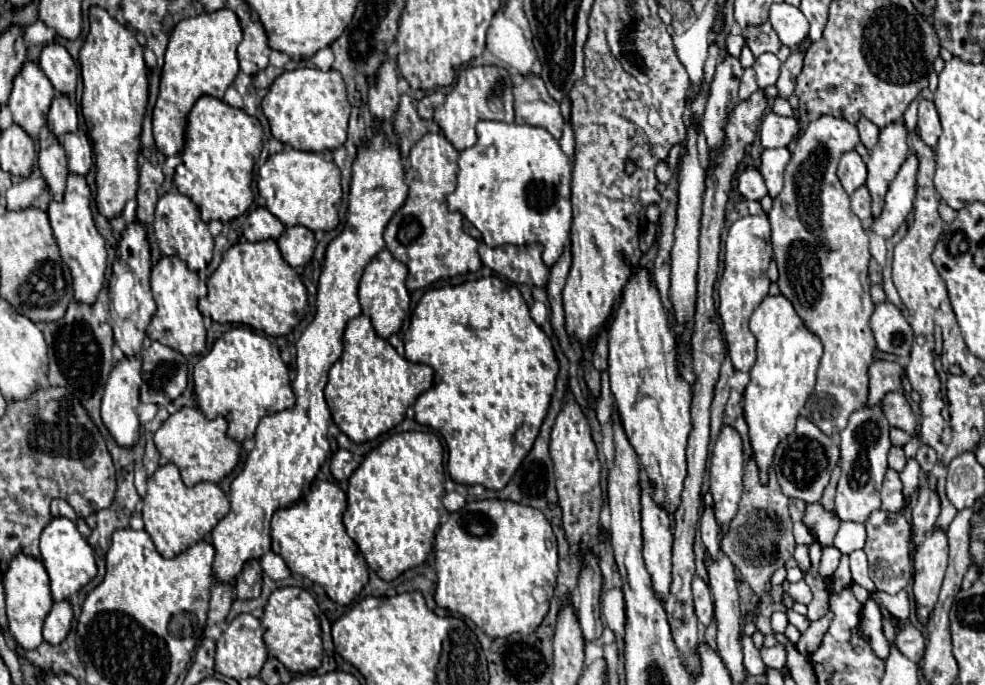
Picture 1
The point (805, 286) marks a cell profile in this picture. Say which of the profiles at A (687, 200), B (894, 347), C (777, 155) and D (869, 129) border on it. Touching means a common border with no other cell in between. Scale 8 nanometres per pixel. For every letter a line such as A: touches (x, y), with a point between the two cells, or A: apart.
A: apart
B: touches (871, 329)
C: touches (783, 177)
D: touches (858, 133)

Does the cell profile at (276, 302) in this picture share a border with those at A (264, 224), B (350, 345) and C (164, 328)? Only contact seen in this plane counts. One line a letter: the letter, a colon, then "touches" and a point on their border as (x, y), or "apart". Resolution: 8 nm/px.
A: touches (259, 240)
B: apart
C: touches (203, 297)

